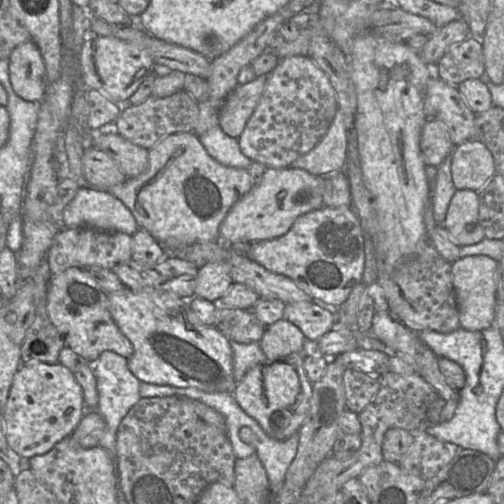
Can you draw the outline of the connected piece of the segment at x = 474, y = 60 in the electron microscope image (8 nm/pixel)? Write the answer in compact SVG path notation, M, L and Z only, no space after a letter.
M469 36L450 46L432 68L435 76L454 86L468 79L481 79L485 74L481 41Z

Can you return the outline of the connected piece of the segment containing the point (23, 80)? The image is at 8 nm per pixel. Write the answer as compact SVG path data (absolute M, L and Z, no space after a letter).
M31 40L18 45L8 61L10 82L15 93L25 101L41 102L45 97L47 79L37 45Z

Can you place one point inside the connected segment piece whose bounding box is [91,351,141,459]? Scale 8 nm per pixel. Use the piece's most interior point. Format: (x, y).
(118, 389)

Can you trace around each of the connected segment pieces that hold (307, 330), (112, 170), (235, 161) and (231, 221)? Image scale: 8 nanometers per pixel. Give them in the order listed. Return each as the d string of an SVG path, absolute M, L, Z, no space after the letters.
M316 302L285 304L283 318L294 324L304 335L309 346L336 327L336 308L328 310Z
M85 146L82 169L91 188L108 190L127 180L118 164L107 153L93 146Z
M219 125L198 136L207 153L218 163L248 169L252 161L240 150L238 140L223 132Z
M266 168L262 180L229 210L219 229L222 243L250 245L286 234L301 215L323 207L323 177L298 168Z

